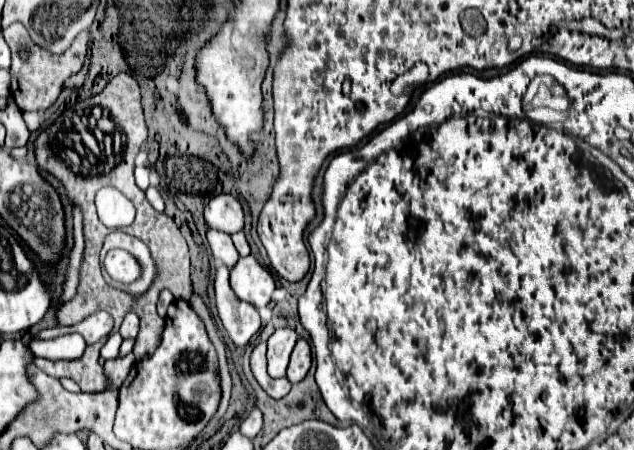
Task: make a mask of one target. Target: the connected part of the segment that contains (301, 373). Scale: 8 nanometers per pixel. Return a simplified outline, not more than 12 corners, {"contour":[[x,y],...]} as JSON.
{"contour":[[300,338],[294,346],[286,378],[304,380],[312,364],[310,344]]}

